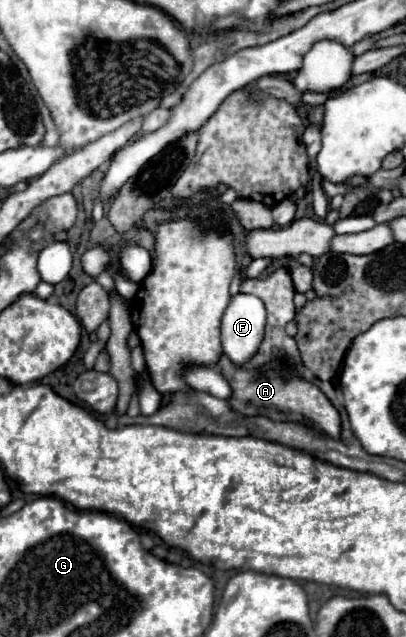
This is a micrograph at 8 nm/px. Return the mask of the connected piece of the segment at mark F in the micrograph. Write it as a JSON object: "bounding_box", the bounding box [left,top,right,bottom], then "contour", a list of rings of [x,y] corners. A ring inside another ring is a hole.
{"bounding_box":[222,292,266,364],"contour":[[[238,292],[230,298],[222,316],[222,350],[234,360],[244,364],[252,358],[264,338],[266,308],[260,298]]]}

